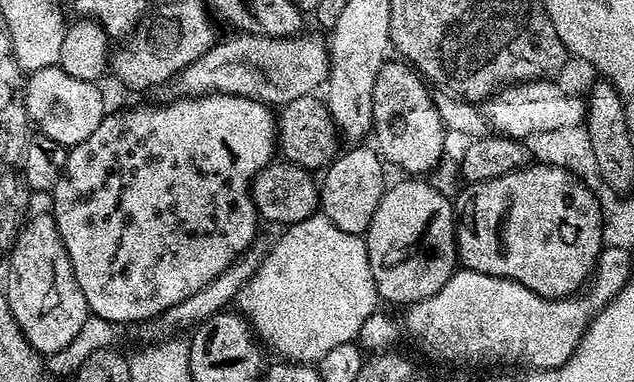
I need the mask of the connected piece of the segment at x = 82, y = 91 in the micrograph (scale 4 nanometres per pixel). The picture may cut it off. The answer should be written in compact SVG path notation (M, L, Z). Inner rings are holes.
M58 65L41 68L28 75L24 83L24 104L28 119L37 124L36 128L42 135L52 138L55 142L68 148L75 147L89 138L97 126L101 124L107 113L105 96L98 83L89 80L77 79Z

